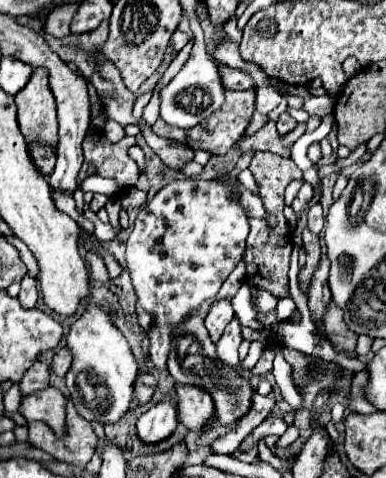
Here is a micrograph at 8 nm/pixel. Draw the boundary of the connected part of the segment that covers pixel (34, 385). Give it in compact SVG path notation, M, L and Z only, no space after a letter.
M42 360L34 362L30 366L30 370L26 370L24 380L20 380L20 392L22 392L22 396L32 394L32 392L42 390L42 388L48 388L50 386L48 380L50 380L50 372L48 372L46 362L42 362Z

